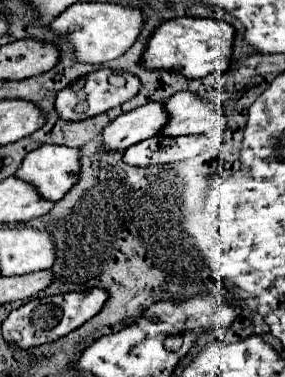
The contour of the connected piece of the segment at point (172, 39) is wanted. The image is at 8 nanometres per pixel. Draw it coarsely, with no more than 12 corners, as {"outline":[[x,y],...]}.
{"outline":[[213,18],[163,22],[141,56],[185,78],[223,72],[235,30]]}

